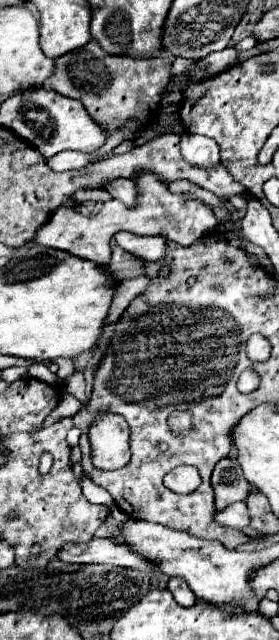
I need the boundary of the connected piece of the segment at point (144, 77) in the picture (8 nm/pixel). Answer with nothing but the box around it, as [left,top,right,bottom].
[43,41,171,137]

